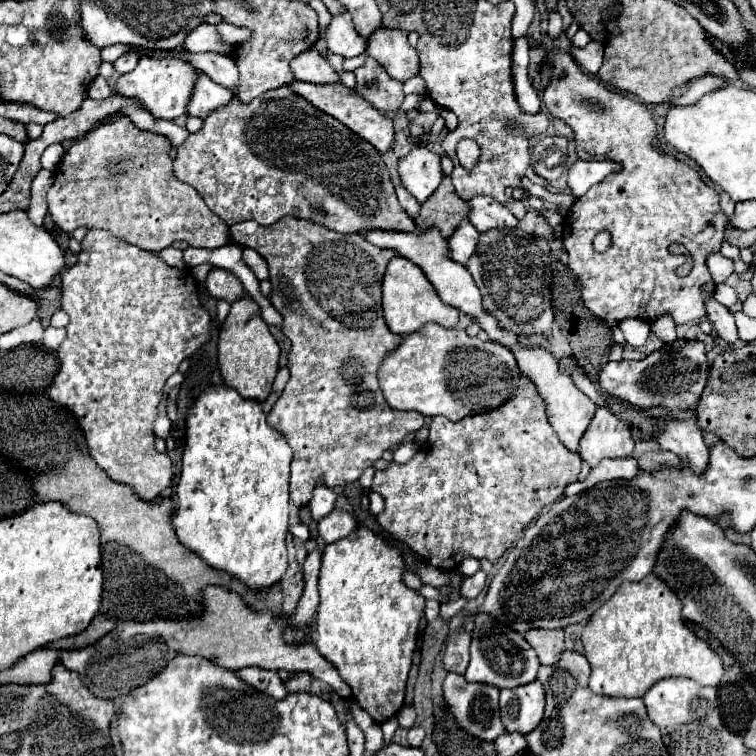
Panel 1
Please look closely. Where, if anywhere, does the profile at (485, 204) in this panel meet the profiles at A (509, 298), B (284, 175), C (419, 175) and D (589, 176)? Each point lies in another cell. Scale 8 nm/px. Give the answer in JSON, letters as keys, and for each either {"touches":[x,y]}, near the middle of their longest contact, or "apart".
{"A":{"touches":[497,227]},"B":"apart","C":"apart","D":"apart"}

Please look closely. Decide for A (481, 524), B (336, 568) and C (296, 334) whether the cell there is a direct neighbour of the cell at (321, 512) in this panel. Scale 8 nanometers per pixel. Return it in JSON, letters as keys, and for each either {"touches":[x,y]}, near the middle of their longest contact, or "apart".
{"A":"apart","B":"apart","C":{"touches":[316,488]}}

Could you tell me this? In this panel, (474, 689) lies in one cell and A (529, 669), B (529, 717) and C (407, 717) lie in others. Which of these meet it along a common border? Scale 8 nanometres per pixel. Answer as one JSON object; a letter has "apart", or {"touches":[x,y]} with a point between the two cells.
{"A":{"touches":[479,682]},"B":{"touches":[499,711]},"C":"apart"}

